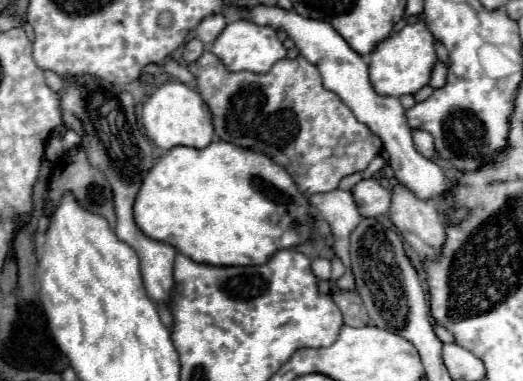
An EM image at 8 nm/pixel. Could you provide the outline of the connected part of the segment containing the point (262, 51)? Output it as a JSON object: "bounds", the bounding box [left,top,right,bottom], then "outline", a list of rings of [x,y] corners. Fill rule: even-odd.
{"bounds":[210,19,286,73],"outline":[[[238,19],[228,23],[220,37],[210,45],[210,51],[230,69],[230,71],[250,71],[250,73],[268,73],[272,65],[286,57],[286,47],[278,39],[276,29],[268,25],[256,25],[248,19]]]}

